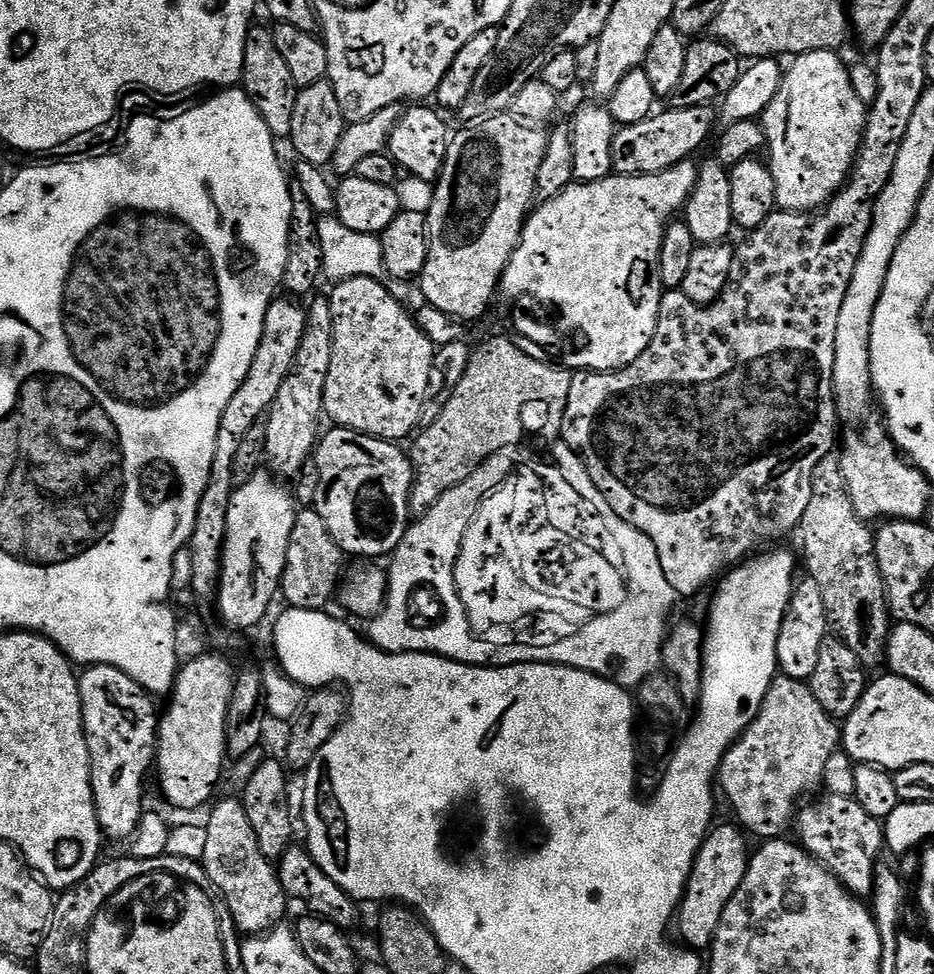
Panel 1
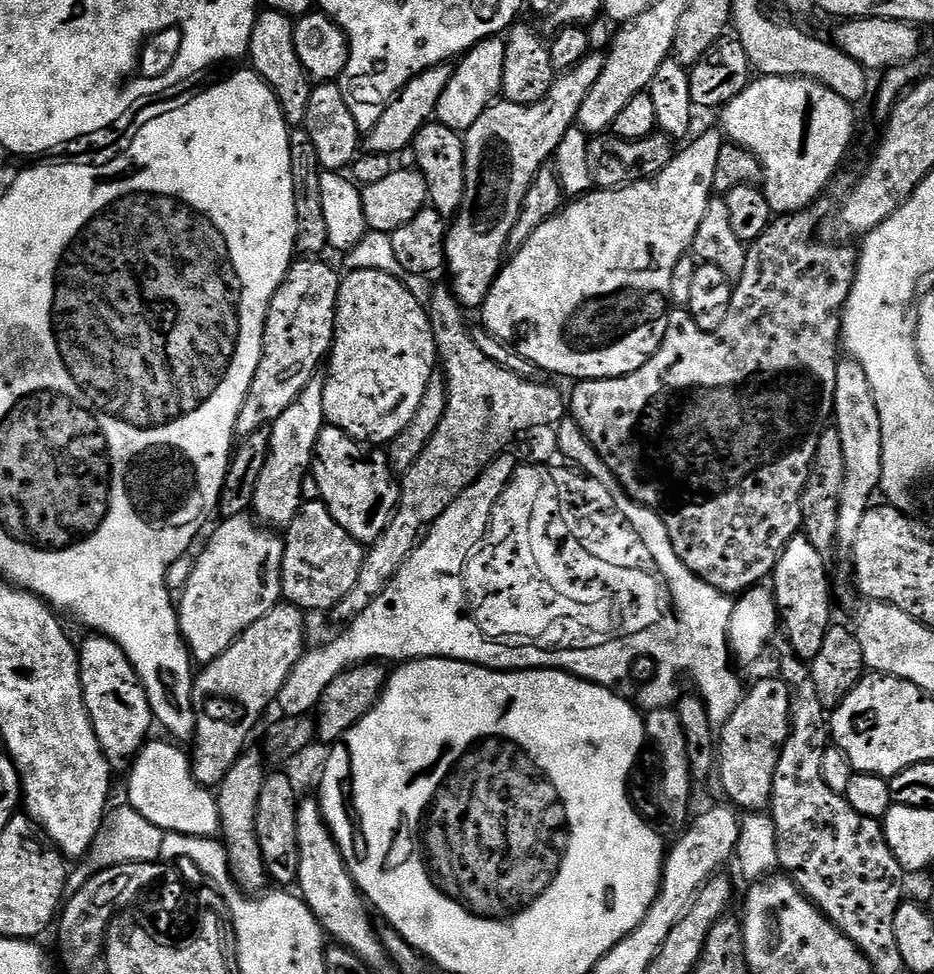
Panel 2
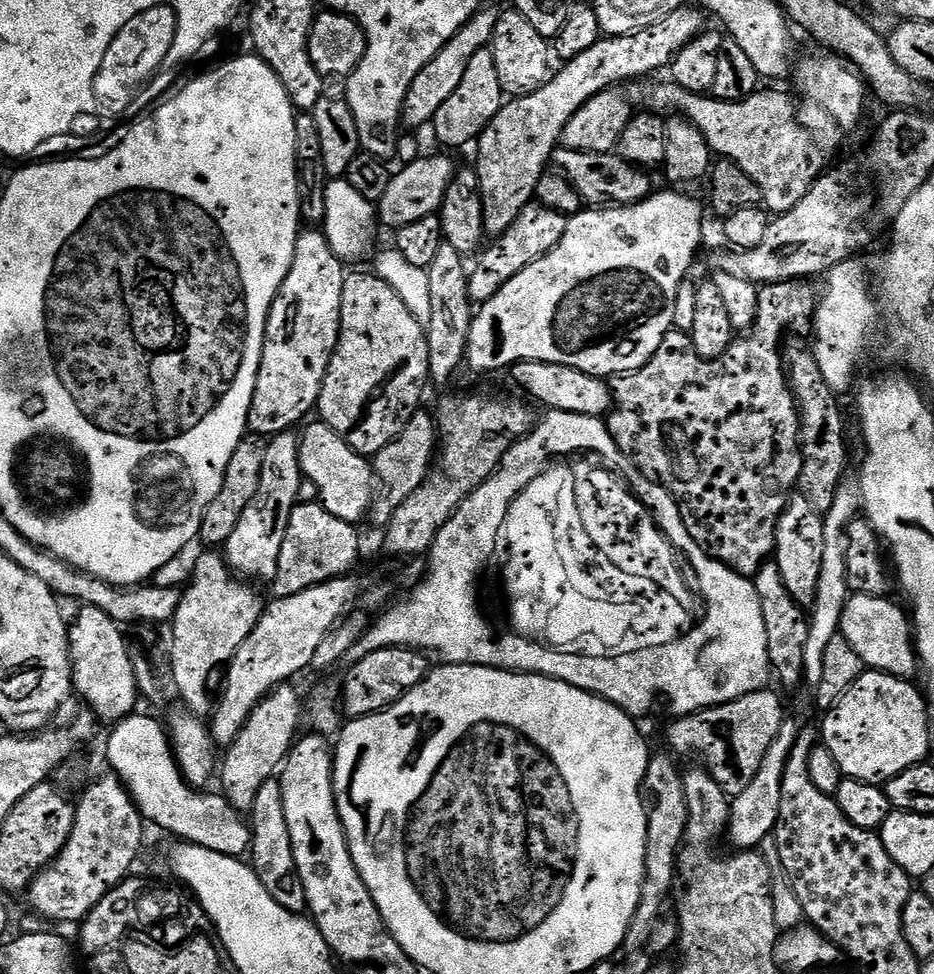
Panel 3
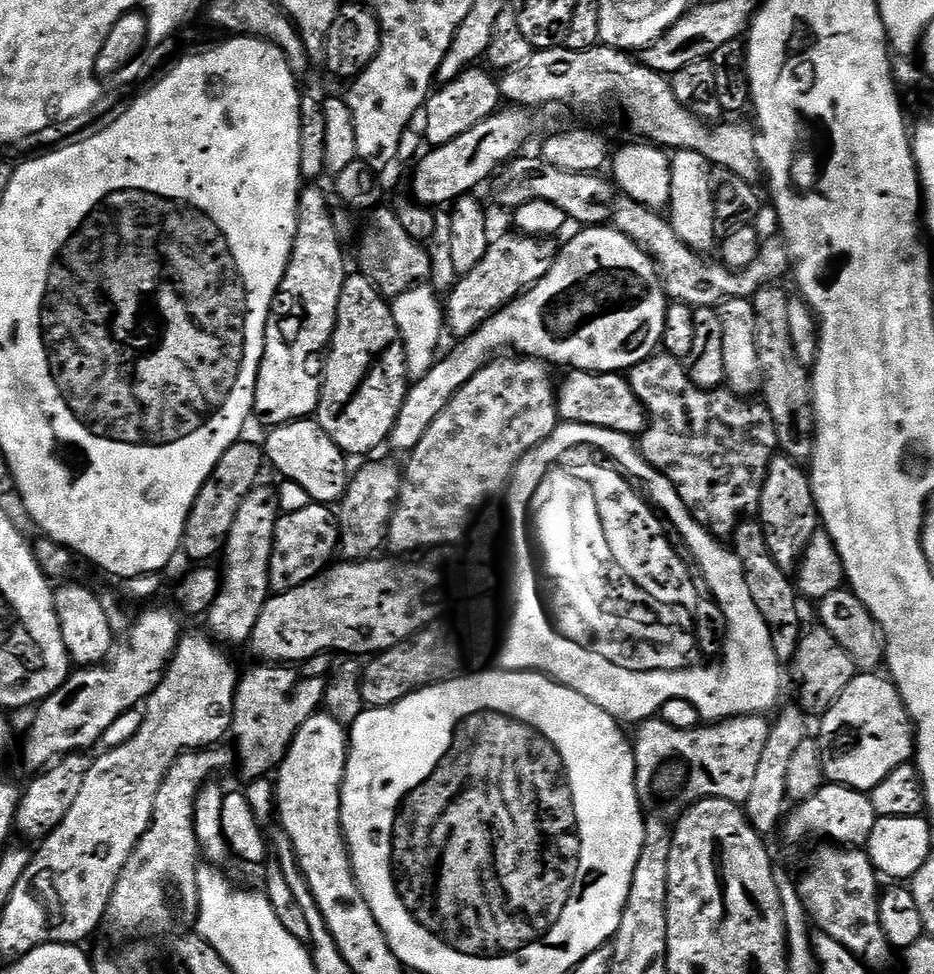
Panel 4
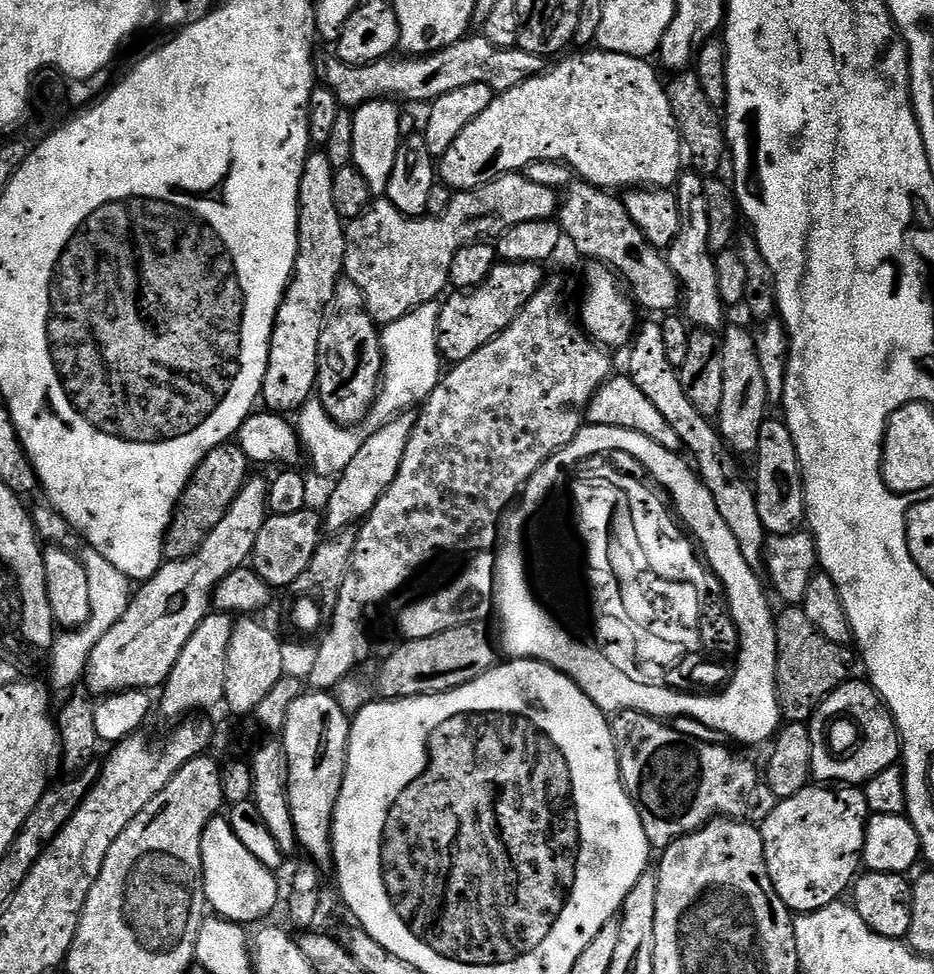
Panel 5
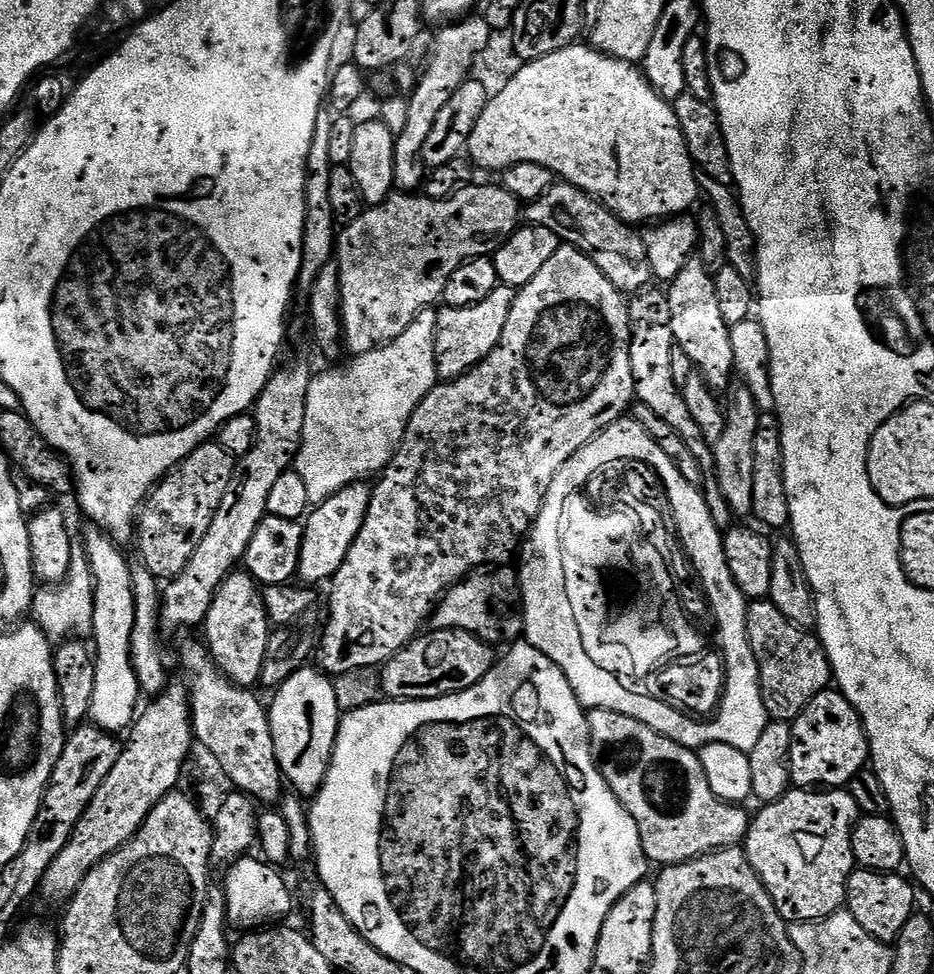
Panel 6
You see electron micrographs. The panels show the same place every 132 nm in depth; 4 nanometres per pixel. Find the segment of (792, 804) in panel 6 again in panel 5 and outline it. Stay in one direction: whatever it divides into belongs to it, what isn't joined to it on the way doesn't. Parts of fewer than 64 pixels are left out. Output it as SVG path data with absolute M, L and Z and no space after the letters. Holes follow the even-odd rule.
M809 786L801 790L798 794L794 794L790 798L779 801L775 806L776 809L765 818L764 824L759 825L762 834L762 842L764 843L764 857L766 858L766 866L770 874L770 882L774 886L774 890L778 890L778 898L782 898L782 902L788 908L789 912L799 914L802 912L813 912L814 910L822 910L822 906L830 906L837 903L841 899L840 896L849 891L853 887L854 881L857 879L858 873L862 868L862 857L864 854L864 835L868 829L868 803L864 797L863 791L856 786Z

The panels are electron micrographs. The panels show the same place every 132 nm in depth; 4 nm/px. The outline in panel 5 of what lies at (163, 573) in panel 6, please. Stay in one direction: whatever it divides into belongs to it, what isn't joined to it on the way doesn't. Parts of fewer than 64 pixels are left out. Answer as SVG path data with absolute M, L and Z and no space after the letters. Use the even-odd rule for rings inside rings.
M229 442L210 450L206 458L194 470L190 482L185 486L180 501L176 503L176 510L172 513L172 524L168 533L164 535L164 558L169 560L185 560L190 558L206 542L210 530L226 518L226 510L240 493L242 485L248 481L250 475L250 461L235 443Z

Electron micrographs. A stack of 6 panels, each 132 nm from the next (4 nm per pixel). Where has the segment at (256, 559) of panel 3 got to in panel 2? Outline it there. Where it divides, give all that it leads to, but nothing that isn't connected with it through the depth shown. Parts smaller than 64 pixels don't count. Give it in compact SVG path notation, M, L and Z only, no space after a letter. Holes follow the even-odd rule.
M317 374L304 387L302 394L298 394L296 401L286 406L286 410L282 410L280 417L270 426L266 466L262 466L262 474L258 474L258 486L251 506L255 519L261 525L276 530L287 529L288 523L299 514L301 504L305 503L304 482L314 464L320 432L326 427L323 397L324 376Z

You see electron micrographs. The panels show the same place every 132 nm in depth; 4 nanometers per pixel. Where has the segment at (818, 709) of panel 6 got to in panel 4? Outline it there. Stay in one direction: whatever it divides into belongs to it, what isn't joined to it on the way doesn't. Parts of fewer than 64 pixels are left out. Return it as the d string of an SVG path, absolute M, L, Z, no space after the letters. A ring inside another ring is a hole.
M868 670L863 674L858 674L854 678L854 682L850 682L850 686L846 686L846 690L842 690L842 694L838 694L838 702L834 702L834 706L830 706L830 710L819 717L820 733L818 739L820 742L820 757L822 758L822 770L824 771L825 781L834 784L845 784L847 788L857 788L859 792L871 793L874 786L878 786L878 782L882 782L882 778L886 778L886 774L890 774L890 770L898 770L898 766L909 763L914 756L914 725L911 718L908 717L906 706L902 702L902 698L898 694L896 685L892 683L887 675L881 676L875 671Z

